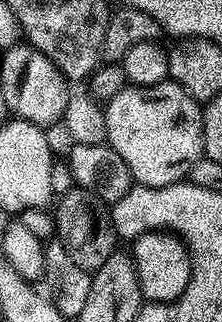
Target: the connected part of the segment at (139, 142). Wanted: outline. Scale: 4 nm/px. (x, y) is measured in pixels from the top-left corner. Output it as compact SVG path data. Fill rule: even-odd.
M165 80L154 84L153 86L130 86L125 85L122 92L118 92L118 96L114 96L114 100L110 100L104 106L104 115L106 116L106 132L108 133L107 145L114 148L114 152L118 152L118 156L122 156L122 160L126 160L126 168L130 168L133 179L142 186L165 186L166 184L174 184L181 180L187 179L192 173L192 166L199 162L204 152L204 111L201 103L195 102L186 91L179 86L177 82Z

